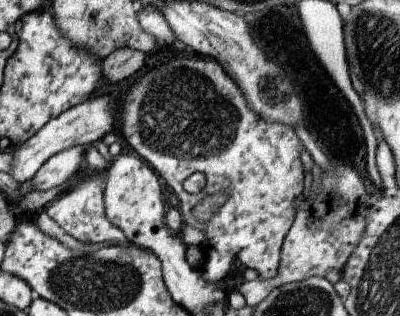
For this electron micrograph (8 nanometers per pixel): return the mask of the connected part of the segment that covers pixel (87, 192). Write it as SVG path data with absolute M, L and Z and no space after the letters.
M95 171L91 176L85 176L76 181L74 187L70 187L64 197L57 197L50 201L45 207L45 212L66 231L85 243L118 243L118 245L128 243L123 230L115 226L105 212L103 200L104 176Z

